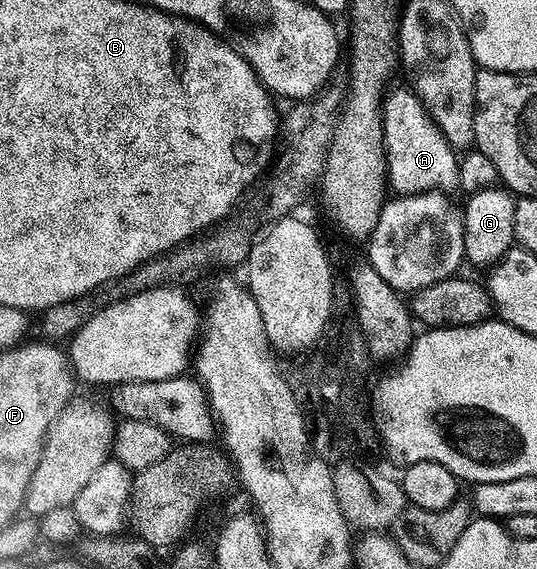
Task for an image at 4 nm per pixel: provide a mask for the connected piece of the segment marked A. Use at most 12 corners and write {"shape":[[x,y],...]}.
{"shape":[[409,88],[382,102],[398,195],[458,189],[459,154]]}

